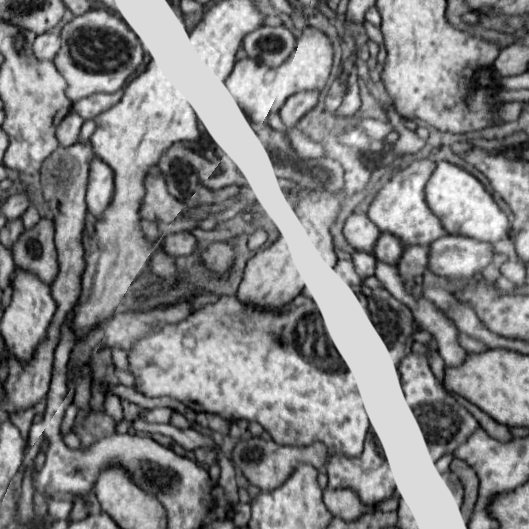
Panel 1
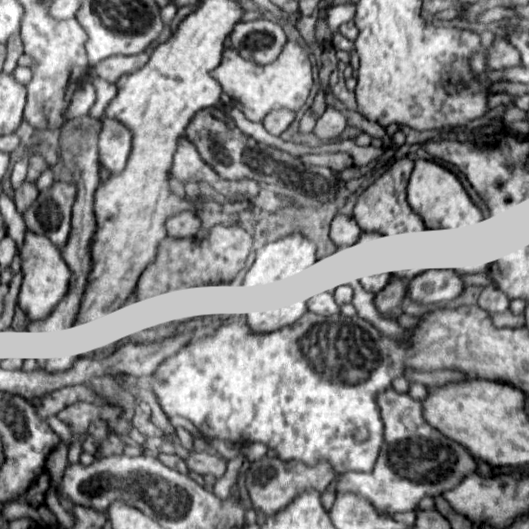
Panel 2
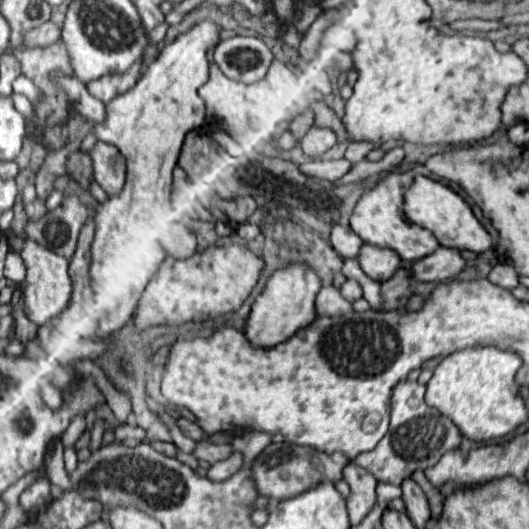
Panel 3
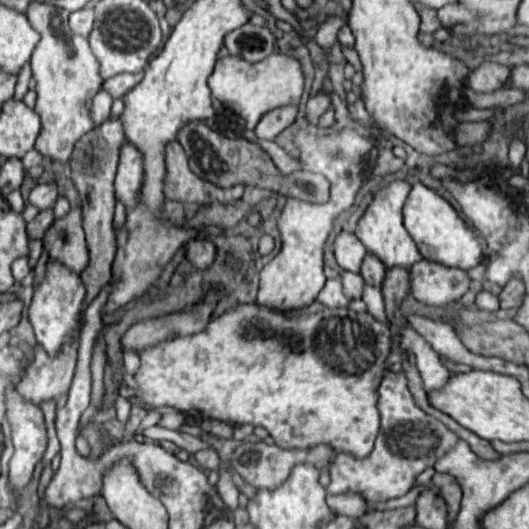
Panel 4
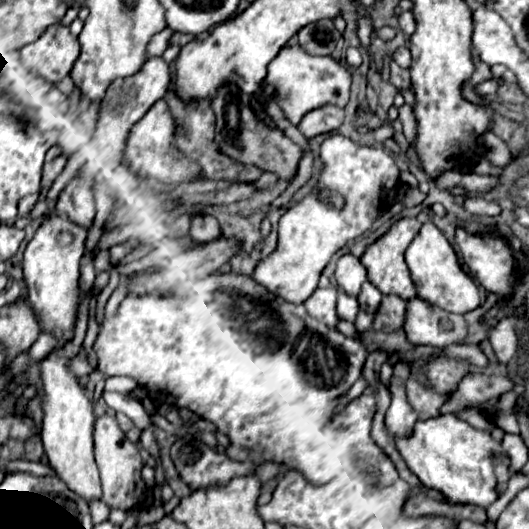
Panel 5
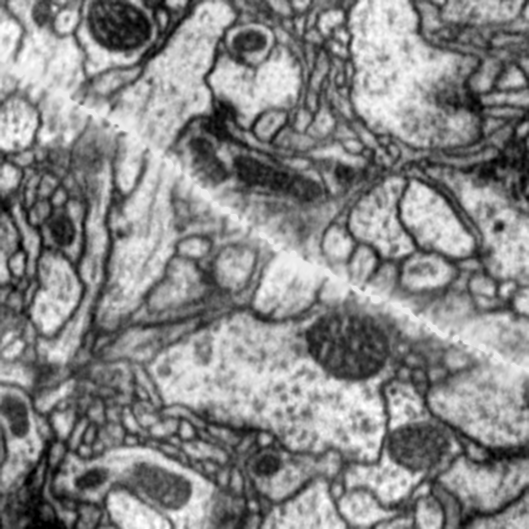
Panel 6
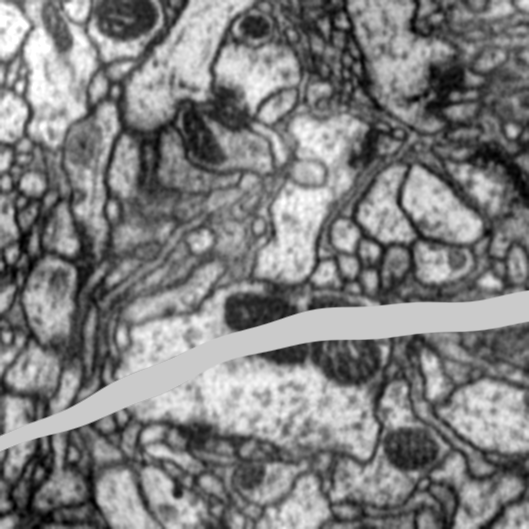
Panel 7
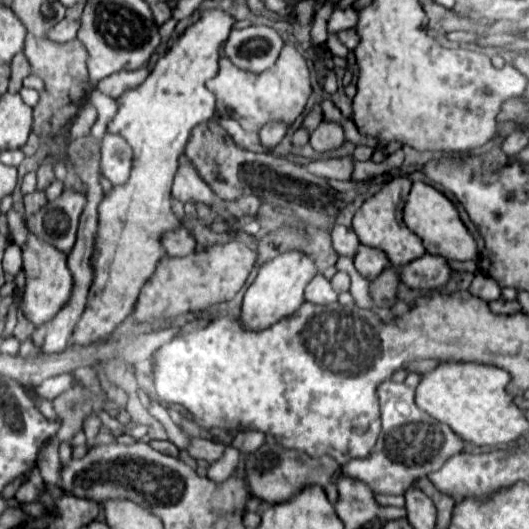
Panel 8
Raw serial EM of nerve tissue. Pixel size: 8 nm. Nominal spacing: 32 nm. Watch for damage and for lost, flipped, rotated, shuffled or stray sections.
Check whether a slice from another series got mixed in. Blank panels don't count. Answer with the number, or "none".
none

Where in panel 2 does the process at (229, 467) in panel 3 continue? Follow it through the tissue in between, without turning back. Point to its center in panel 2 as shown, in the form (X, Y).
(222, 488)

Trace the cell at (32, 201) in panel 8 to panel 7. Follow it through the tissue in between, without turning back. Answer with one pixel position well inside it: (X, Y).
(27, 218)

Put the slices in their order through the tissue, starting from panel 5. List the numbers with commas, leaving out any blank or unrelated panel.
5, 7, 4, 1, 6, 2, 8, 3

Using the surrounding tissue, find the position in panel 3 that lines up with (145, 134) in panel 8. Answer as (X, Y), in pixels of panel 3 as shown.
(139, 142)

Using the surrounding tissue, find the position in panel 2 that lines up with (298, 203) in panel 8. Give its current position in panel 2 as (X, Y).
(299, 193)

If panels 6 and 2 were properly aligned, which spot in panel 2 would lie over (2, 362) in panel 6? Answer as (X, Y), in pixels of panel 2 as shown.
(2, 374)

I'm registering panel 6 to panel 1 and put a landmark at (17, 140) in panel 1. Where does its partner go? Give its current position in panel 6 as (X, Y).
(50, 120)

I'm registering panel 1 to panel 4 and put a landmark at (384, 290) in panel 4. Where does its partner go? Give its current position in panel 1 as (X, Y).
(403, 268)

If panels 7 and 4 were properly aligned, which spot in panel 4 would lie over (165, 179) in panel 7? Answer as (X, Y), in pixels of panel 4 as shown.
(169, 189)

